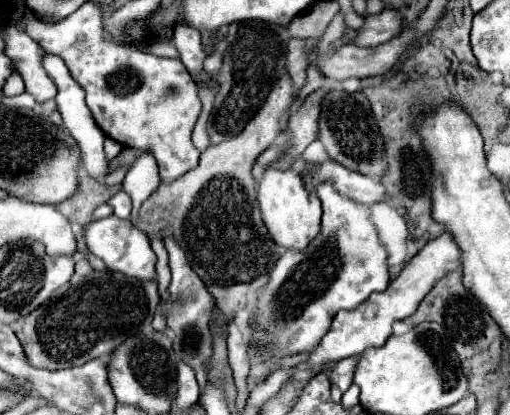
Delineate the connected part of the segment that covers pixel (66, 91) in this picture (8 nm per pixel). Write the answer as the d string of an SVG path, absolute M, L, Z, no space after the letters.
M47 54L45 56L45 70L49 72L49 76L55 80L59 92L57 92L57 108L63 116L63 122L65 122L65 128L71 132L71 136L77 140L79 148L81 148L81 154L83 154L83 168L89 176L93 176L95 180L101 180L109 174L109 160L105 158L105 152L103 152L103 140L105 140L105 134L101 132L101 128L95 124L93 116L91 116L91 110L85 106L85 100L83 100L83 90L81 86L77 86L77 82L71 78L65 62L53 54Z

